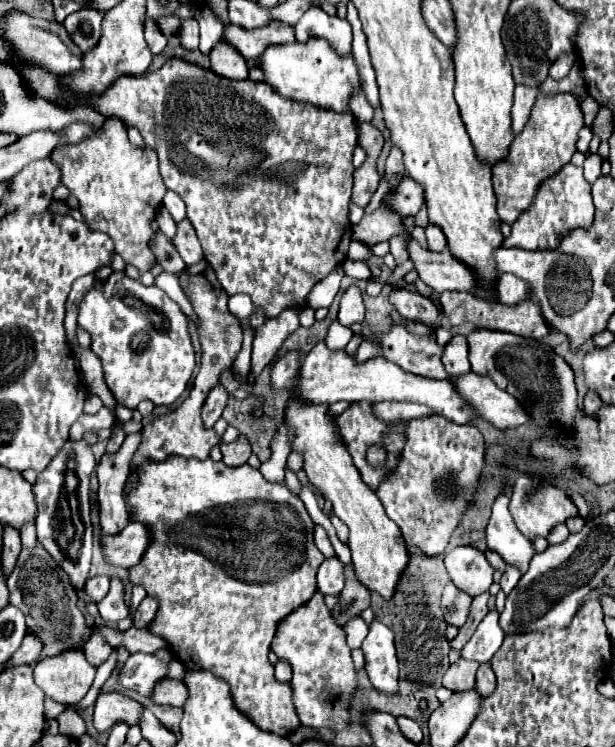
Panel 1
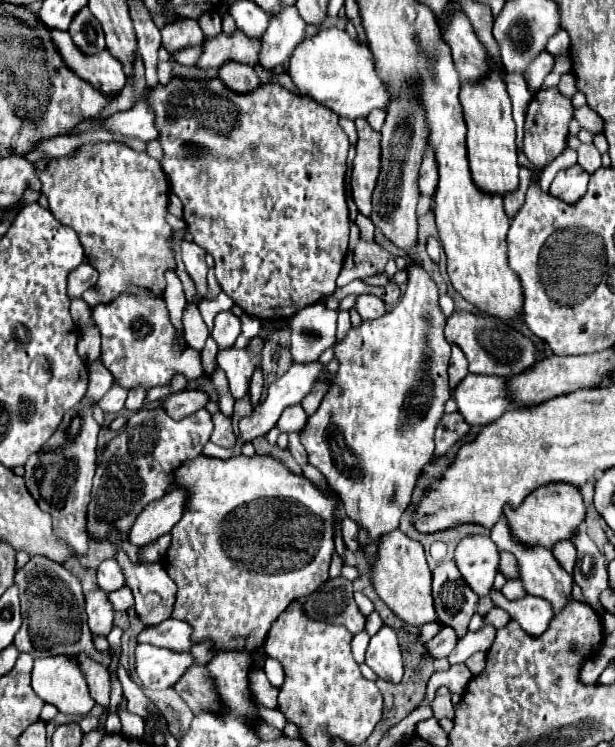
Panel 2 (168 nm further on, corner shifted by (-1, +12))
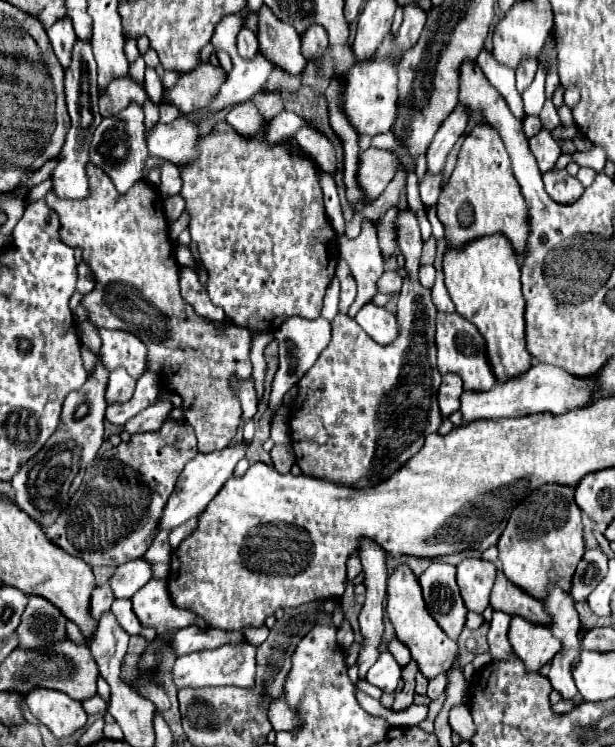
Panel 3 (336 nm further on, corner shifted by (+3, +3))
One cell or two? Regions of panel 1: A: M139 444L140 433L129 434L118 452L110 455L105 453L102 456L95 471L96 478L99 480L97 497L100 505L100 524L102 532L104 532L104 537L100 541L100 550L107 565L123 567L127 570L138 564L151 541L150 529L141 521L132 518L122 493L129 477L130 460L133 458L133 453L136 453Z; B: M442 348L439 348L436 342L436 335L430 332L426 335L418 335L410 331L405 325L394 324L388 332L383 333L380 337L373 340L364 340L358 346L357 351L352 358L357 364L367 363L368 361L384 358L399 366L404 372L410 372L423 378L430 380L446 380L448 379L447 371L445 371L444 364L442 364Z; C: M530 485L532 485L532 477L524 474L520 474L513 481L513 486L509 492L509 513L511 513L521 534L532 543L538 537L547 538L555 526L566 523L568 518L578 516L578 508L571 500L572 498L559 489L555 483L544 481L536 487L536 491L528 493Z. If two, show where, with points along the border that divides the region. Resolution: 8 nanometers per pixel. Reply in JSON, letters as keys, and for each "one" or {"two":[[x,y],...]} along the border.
{"A":{"two":[[131,517],[118,532],[104,535]]},"B":"one","C":"one"}

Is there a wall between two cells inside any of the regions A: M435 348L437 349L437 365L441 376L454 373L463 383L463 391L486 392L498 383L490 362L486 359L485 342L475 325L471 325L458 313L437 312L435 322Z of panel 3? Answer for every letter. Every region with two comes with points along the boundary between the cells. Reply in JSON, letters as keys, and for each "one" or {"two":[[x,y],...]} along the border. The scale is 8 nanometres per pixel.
{"A":"one"}

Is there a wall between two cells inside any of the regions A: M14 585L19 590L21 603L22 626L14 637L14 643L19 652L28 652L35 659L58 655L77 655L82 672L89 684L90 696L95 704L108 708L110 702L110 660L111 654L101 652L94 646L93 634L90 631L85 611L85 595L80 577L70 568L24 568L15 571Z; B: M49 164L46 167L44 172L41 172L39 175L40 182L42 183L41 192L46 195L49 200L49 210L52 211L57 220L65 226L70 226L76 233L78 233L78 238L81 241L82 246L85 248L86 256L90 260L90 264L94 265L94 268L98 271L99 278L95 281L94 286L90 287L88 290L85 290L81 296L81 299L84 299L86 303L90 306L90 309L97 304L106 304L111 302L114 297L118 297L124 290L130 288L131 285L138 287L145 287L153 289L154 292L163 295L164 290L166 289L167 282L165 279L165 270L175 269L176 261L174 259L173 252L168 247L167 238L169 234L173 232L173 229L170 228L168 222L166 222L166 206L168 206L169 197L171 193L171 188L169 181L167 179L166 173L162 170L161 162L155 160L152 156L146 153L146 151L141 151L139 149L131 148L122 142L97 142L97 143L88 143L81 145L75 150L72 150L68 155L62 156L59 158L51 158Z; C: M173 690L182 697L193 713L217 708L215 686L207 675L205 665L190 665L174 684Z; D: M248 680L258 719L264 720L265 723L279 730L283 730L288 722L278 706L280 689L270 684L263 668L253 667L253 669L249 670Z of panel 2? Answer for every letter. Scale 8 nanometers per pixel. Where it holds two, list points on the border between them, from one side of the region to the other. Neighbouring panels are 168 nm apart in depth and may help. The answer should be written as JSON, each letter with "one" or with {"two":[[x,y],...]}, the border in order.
{"A":{"two":[[77,655],[80,652],[86,654],[107,669]]},"B":"one","C":"one","D":{"two":[[254,701],[261,703],[265,707],[278,709]]}}

